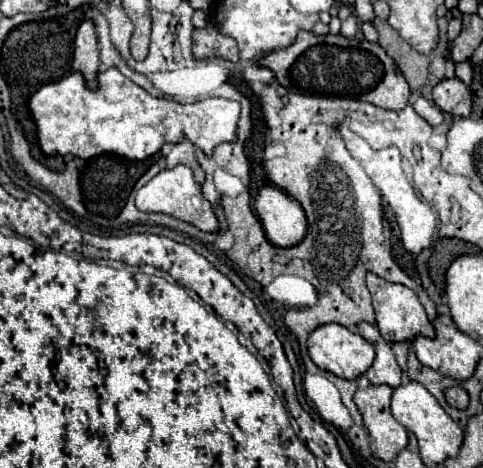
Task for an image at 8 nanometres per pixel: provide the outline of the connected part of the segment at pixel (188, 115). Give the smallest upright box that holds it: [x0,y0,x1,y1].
[28,67,240,161]

